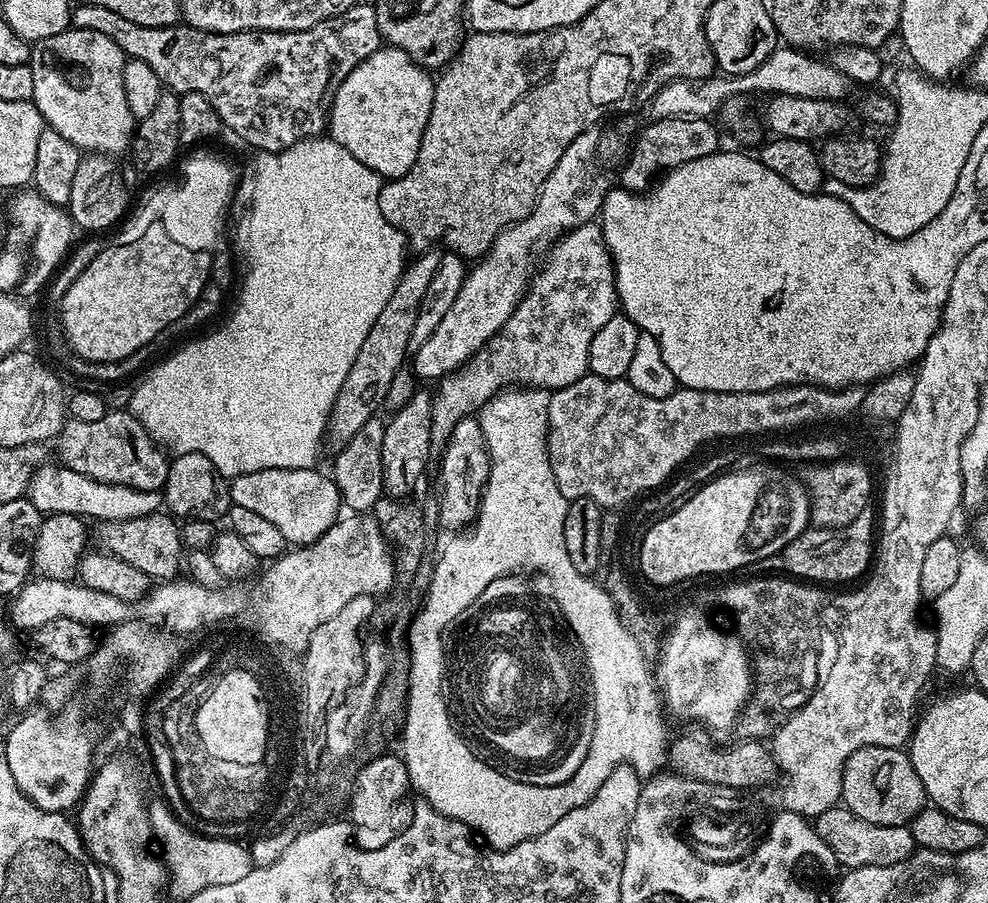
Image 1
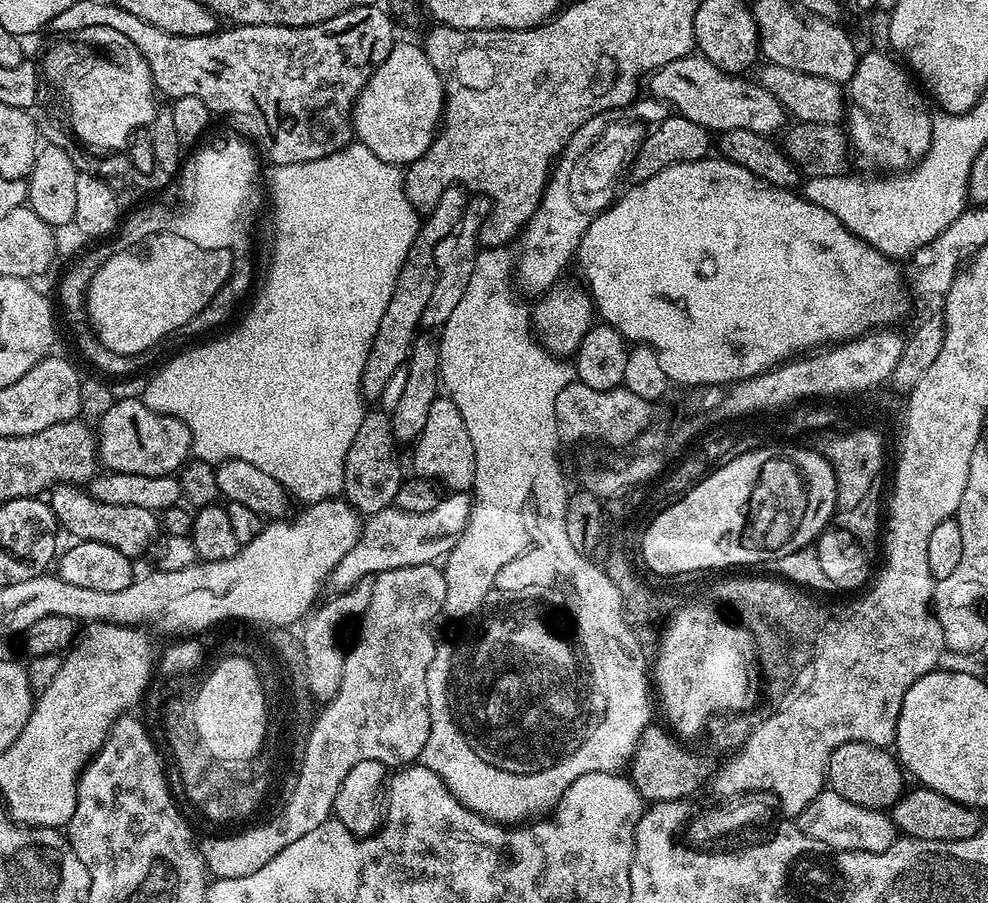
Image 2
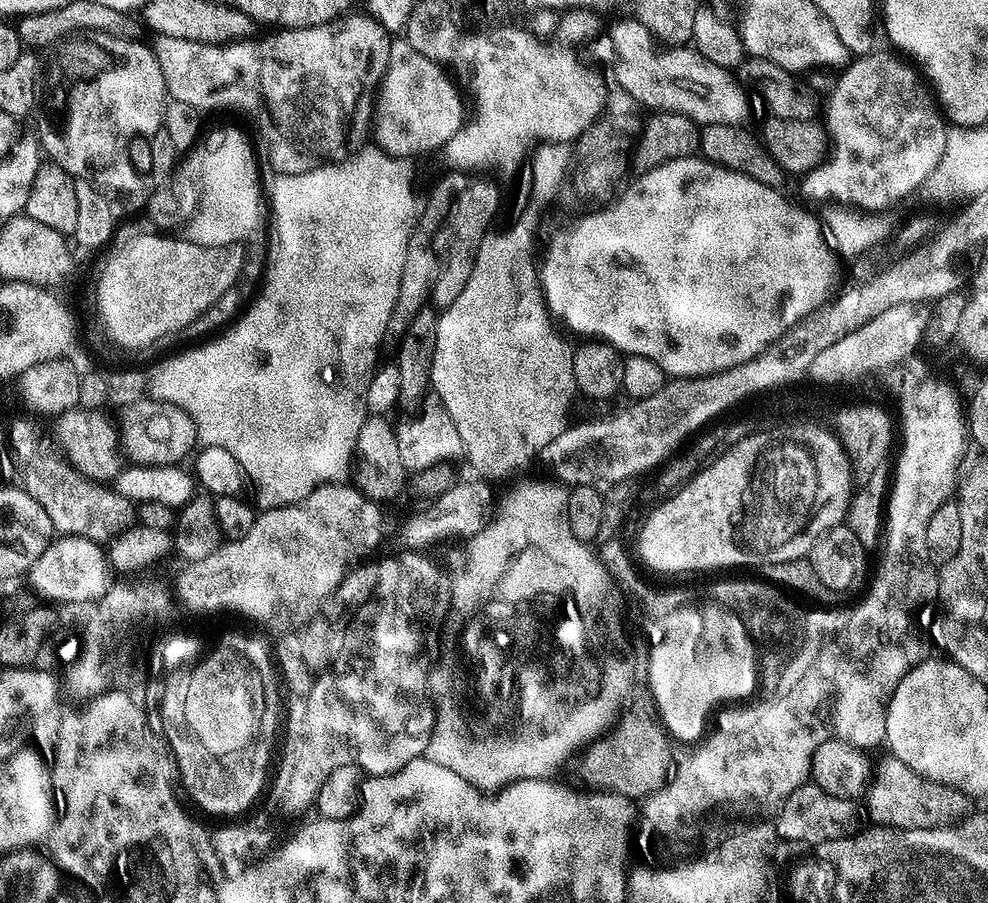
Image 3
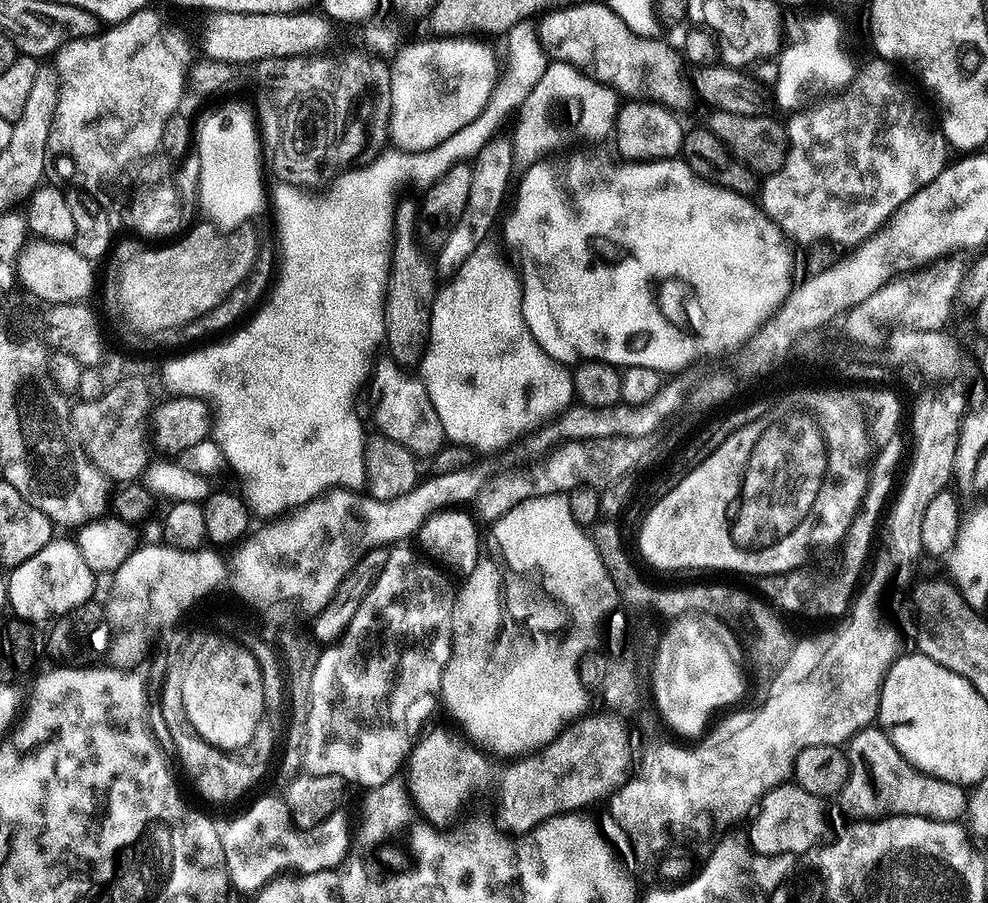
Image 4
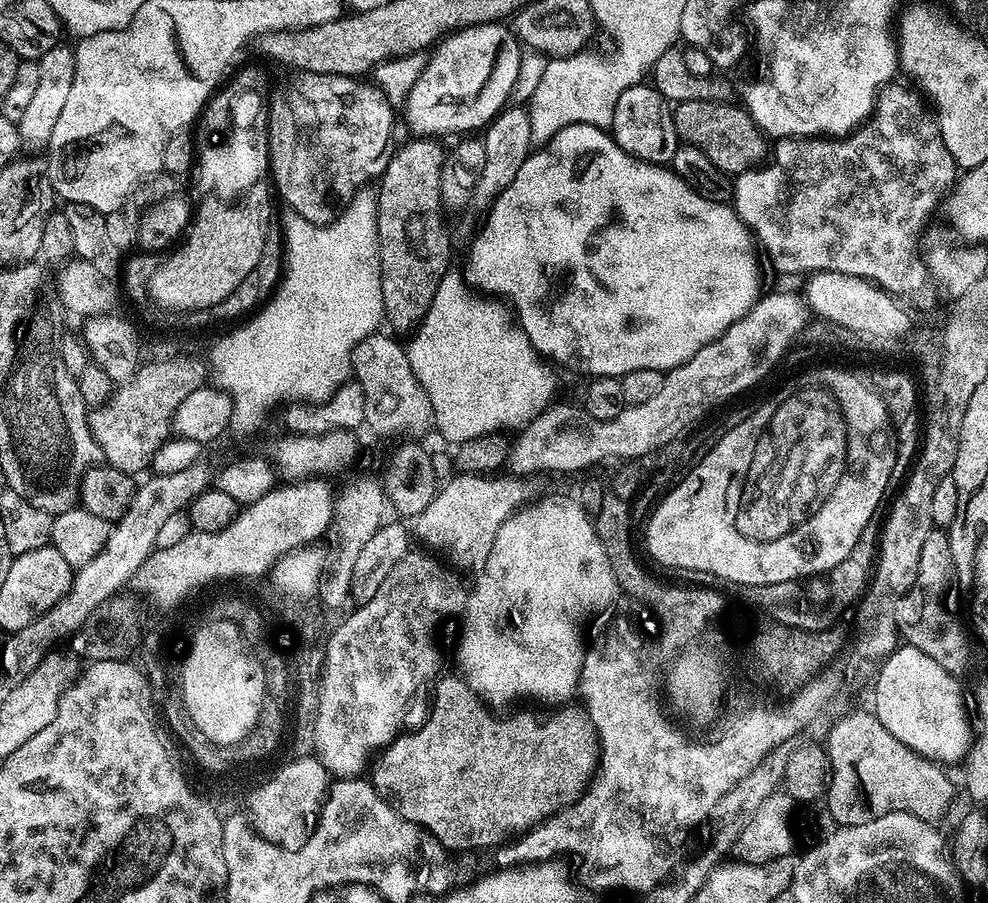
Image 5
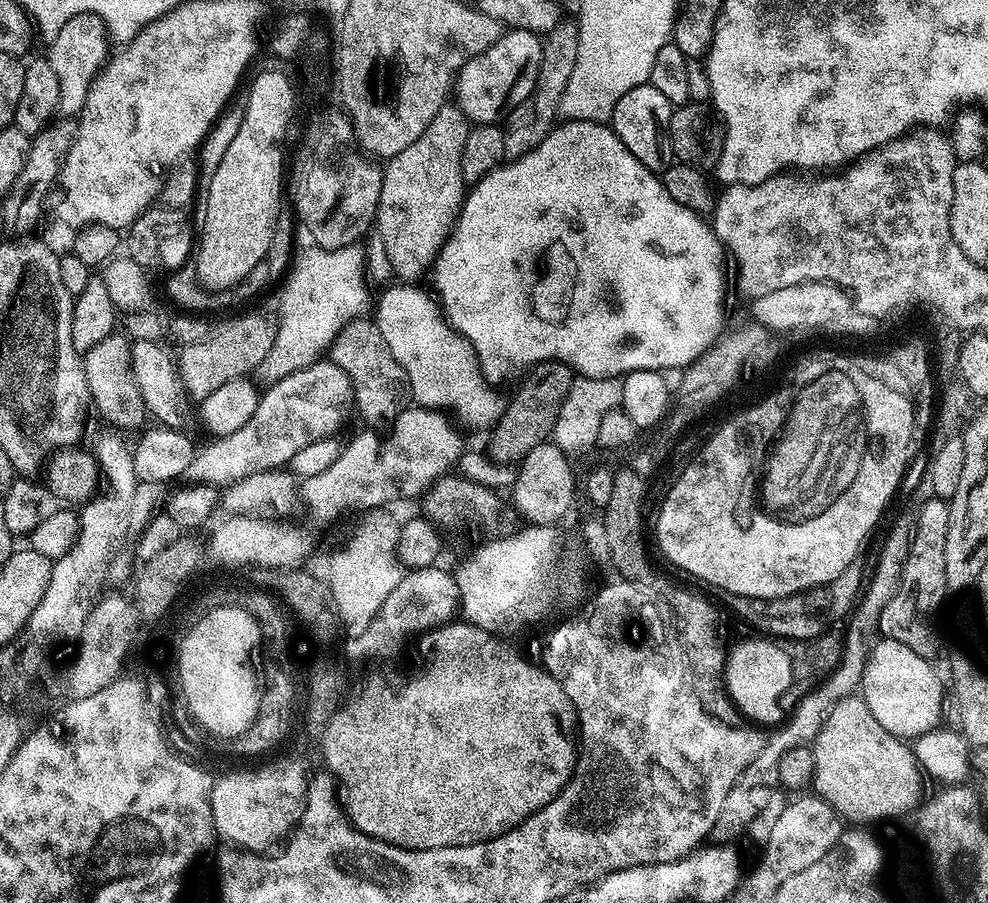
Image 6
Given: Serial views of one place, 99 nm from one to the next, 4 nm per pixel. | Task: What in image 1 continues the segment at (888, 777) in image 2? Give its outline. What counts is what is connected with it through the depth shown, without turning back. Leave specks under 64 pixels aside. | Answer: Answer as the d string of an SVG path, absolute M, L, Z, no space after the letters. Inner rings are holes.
M868 746L856 750L843 768L841 801L863 821L880 826L906 826L926 806L927 796L913 762L903 749Z

